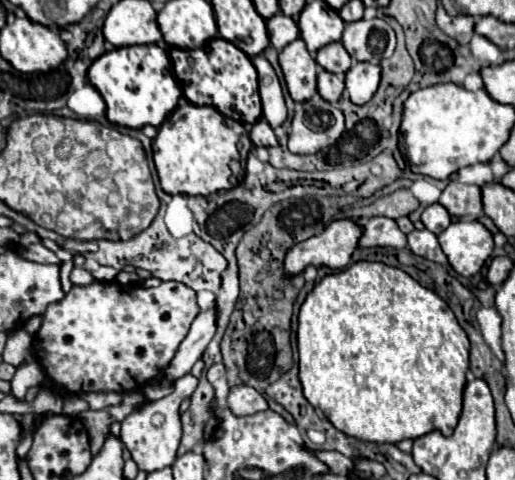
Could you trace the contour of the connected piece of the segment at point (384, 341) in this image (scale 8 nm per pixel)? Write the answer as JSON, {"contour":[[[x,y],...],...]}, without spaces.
{"contour":[[[355,262],[353,266],[347,266],[343,270],[331,272],[321,278],[321,282],[307,294],[305,302],[299,310],[299,328],[297,328],[297,346],[299,346],[299,380],[305,392],[305,398],[311,402],[311,406],[321,408],[323,414],[329,418],[329,422],[345,432],[347,436],[365,440],[365,442],[391,442],[397,444],[405,438],[419,438],[431,430],[441,430],[445,436],[451,436],[457,428],[459,416],[461,416],[461,396],[465,386],[465,372],[469,368],[469,340],[459,326],[455,314],[447,306],[445,300],[441,300],[435,292],[423,288],[417,280],[413,280],[407,272],[401,268],[387,266],[383,262]]]}

